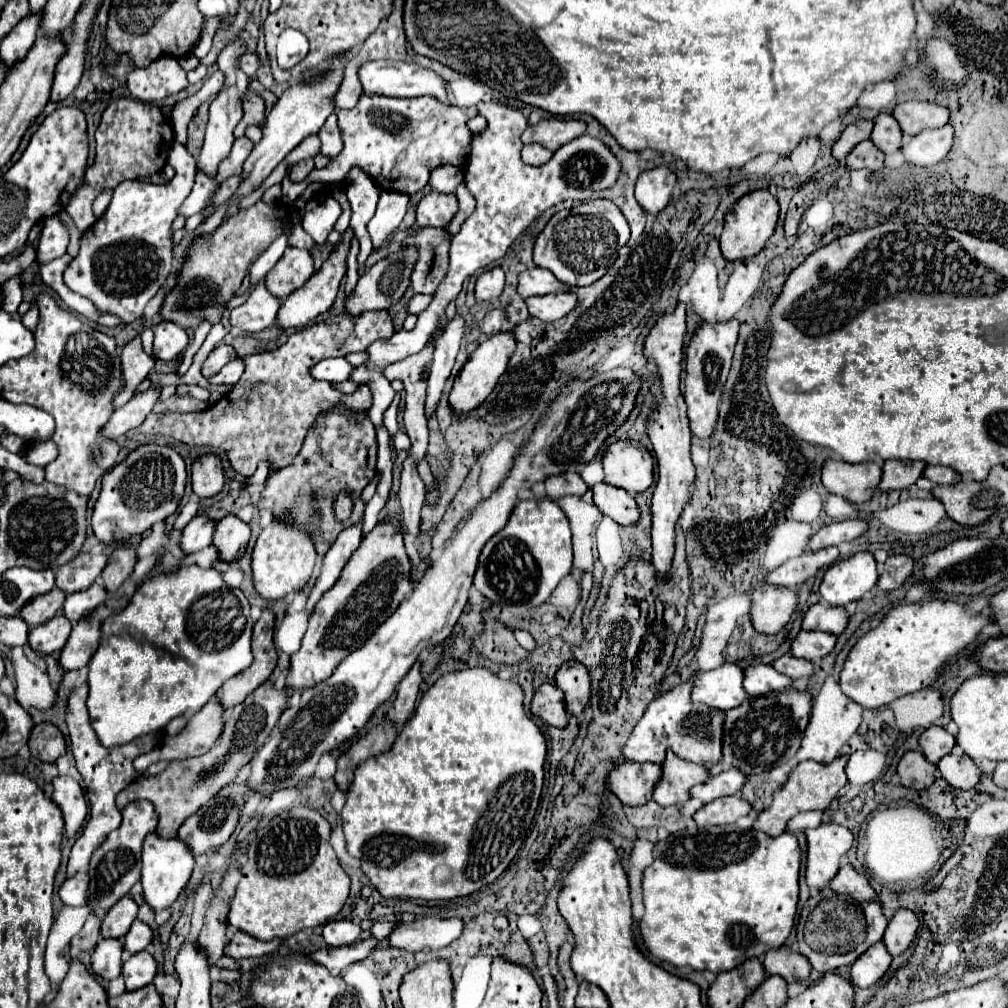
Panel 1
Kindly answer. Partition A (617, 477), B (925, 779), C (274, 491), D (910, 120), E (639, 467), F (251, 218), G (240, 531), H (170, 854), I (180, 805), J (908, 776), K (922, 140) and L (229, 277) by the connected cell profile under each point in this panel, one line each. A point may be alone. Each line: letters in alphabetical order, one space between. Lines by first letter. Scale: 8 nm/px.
A E
B J
C
D
F L
G
H
I
K

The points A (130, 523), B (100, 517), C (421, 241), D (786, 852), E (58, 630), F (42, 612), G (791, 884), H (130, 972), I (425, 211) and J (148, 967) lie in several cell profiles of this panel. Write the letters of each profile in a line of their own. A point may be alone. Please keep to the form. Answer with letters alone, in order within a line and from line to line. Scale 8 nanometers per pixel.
A B
C
D G
E
F
H J
I

